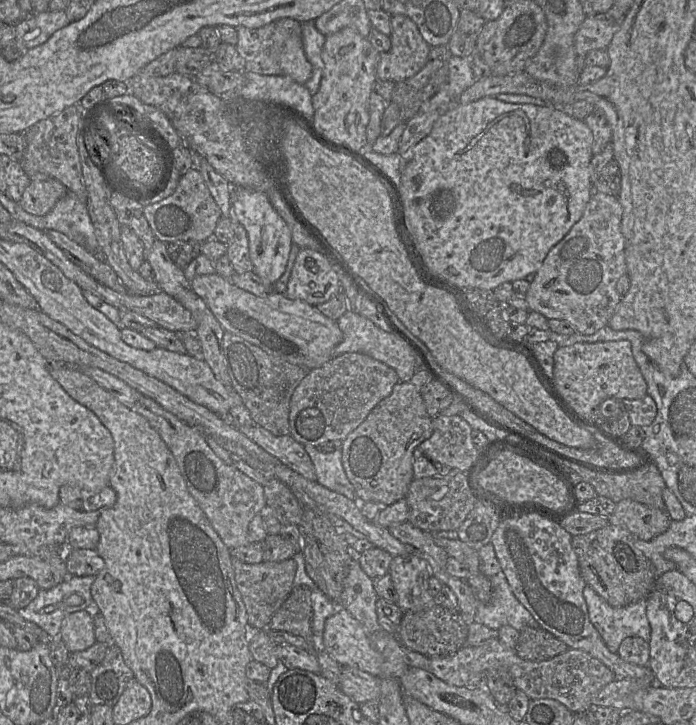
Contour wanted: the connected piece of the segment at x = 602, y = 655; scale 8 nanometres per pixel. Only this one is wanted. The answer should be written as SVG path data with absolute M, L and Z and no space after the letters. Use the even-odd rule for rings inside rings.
M529 513L520 518L501 520L491 538L491 543L513 594L542 629L564 642L569 649L585 651L601 661L614 673L616 679L650 680L655 684L653 673L648 666L625 662L617 653L612 653L590 622L583 597L586 583L580 573L578 557L572 548L572 537L560 524L538 514Z

